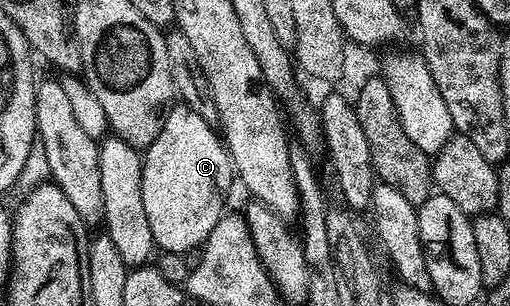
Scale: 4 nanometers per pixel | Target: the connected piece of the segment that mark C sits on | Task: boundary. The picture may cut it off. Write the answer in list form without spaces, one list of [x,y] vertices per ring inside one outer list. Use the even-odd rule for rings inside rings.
[[[174,104],[166,111],[162,120],[162,131],[150,146],[145,147],[142,160],[142,195],[144,212],[148,215],[148,224],[152,228],[154,245],[167,254],[187,255],[197,251],[221,220],[226,206],[226,193],[230,185],[236,182],[234,161],[226,149],[225,141],[211,123],[204,120],[194,109],[185,104]]]

